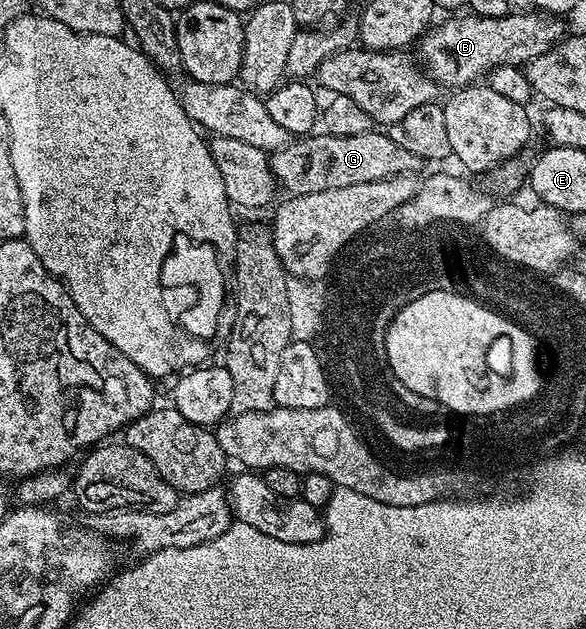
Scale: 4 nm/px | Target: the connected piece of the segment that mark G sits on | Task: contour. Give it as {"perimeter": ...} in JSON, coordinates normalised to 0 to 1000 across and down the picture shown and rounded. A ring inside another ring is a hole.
{"perimeter":[[[556,210],[536,216],[510,216],[491,224],[490,231],[461,246],[462,272],[469,275],[471,291],[491,304],[491,310],[532,308],[534,305],[561,305],[568,299],[596,299],[596,293],[630,293],[643,286],[669,283],[679,277],[708,277],[718,253],[705,248],[705,242],[684,235],[684,229],[671,229],[666,211],[628,210],[616,216],[568,216]]]}

